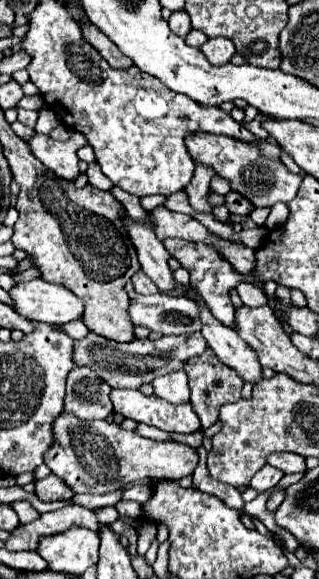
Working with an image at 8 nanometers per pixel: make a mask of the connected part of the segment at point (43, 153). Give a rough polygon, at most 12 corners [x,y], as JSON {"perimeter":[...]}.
{"perimeter":[[80,133],[64,143],[48,135],[28,141],[40,163],[66,181],[76,181]]}

